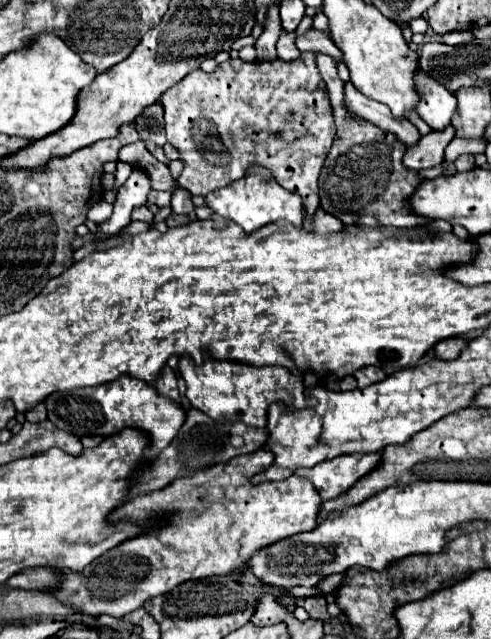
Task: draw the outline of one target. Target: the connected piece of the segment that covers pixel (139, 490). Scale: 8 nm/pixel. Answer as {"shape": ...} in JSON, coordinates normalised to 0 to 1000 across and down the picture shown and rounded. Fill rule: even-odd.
{"shape":[[[385,640],[381,656],[377,656],[373,668],[365,671],[365,678],[356,681],[356,687],[348,690],[348,696],[336,700],[332,709],[324,709],[320,721],[312,721],[303,731],[287,734],[275,743],[275,756],[267,762],[263,778],[271,781],[275,775],[283,778],[295,772],[332,765],[336,759],[344,759],[360,746],[381,746],[405,734],[430,731],[438,725],[454,725],[454,721],[466,721],[475,715],[515,709],[515,706],[532,703],[540,693],[544,693],[544,671],[507,668],[495,659],[479,659],[479,662],[458,665],[458,659],[438,659],[405,640]]]}

